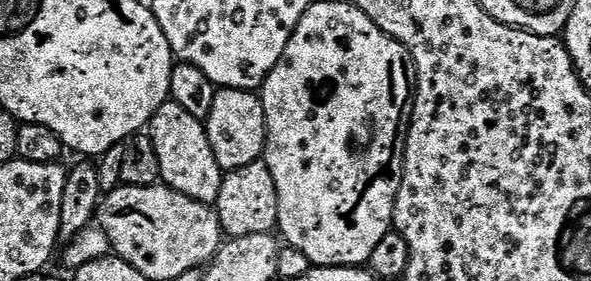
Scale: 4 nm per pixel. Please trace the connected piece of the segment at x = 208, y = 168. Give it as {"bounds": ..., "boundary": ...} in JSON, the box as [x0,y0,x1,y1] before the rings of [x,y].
{"bounds":[149,101,225,205],"boundary":[[[168,101],[162,103],[151,118],[149,134],[153,149],[157,149],[160,180],[193,201],[213,205],[217,201],[217,193],[221,193],[225,172],[217,165],[217,157],[213,157],[204,120],[192,117],[181,109],[181,105]]]}

